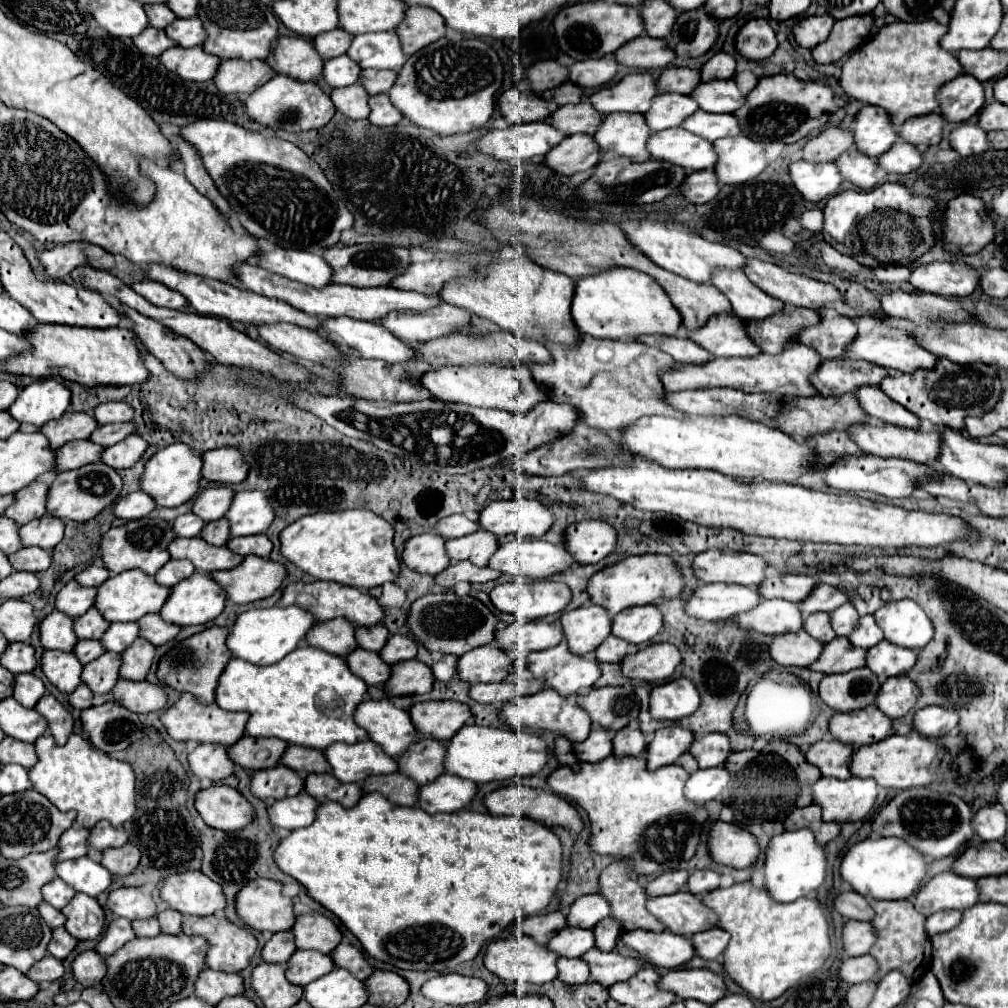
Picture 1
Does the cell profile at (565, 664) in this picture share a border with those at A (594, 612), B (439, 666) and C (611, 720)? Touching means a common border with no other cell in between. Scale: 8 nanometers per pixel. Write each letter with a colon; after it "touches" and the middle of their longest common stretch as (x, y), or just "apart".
A: touches (571, 650)
B: apart
C: touches (583, 693)

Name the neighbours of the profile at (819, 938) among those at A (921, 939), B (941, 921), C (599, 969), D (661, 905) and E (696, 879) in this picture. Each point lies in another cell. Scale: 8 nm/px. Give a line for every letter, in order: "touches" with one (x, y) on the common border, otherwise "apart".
A: apart
B: apart
C: apart
D: touches (710, 910)
E: touches (709, 890)

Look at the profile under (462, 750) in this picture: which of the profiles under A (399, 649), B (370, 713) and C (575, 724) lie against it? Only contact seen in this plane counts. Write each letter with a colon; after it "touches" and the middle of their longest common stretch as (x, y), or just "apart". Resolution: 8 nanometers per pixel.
A: apart
B: apart
C: touches (519, 730)

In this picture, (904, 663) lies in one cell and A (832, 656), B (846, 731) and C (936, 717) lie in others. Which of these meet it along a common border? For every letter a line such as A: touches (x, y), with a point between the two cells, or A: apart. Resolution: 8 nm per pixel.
A: touches (864, 658)
B: apart
C: apart

